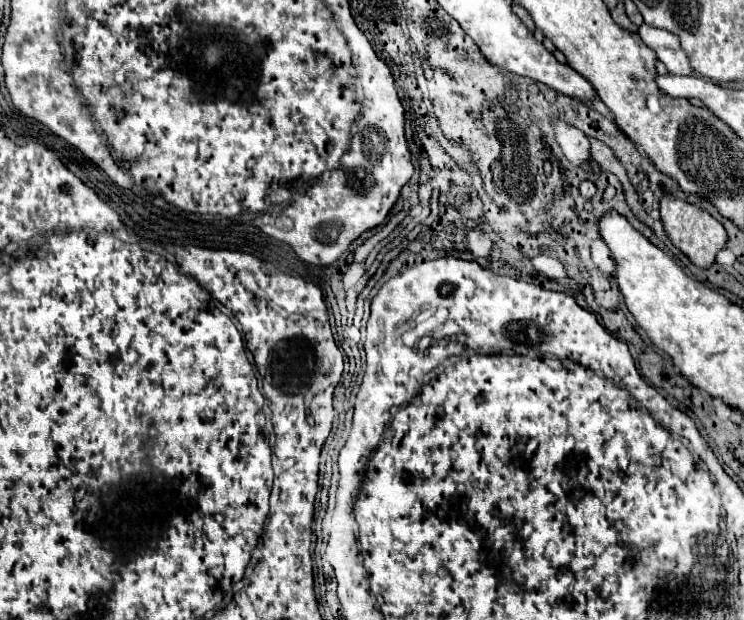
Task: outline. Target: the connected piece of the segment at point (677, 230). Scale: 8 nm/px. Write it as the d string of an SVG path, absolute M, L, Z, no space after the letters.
M665 195L661 199L661 223L663 223L665 233L671 239L671 243L683 255L687 255L687 259L699 269L709 269L715 263L715 255L727 243L727 231L723 229L723 225L717 219L713 219L703 209L699 209L679 197L673 197L673 195Z

